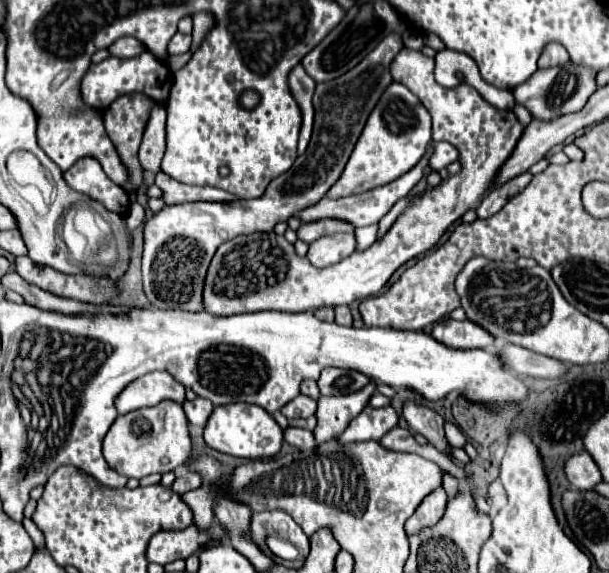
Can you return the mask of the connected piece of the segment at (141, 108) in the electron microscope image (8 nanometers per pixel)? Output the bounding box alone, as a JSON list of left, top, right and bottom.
[103,95,153,191]

